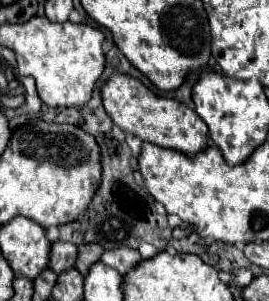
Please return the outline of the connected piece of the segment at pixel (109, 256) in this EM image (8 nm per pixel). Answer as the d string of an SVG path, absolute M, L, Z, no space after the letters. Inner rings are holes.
M117 247L117 249L109 249L103 251L101 261L113 269L117 269L121 275L125 275L129 269L133 269L133 265L137 265L141 261L141 255L135 249L129 247Z

